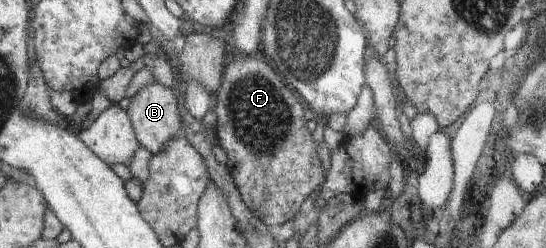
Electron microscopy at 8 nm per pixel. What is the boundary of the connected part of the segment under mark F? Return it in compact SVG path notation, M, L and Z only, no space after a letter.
M230 53L227 58L213 108L217 115L215 131L218 144L227 154L225 166L247 208L269 228L275 225L281 227L301 210L301 204L309 198L309 194L313 194L326 181L315 150L316 144L305 127L303 114L306 108L259 55Z

